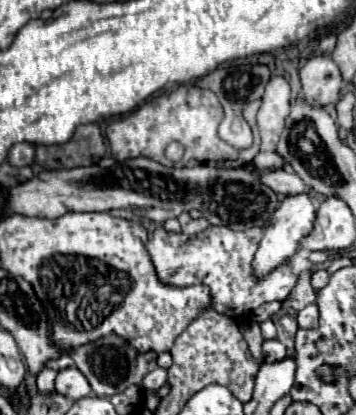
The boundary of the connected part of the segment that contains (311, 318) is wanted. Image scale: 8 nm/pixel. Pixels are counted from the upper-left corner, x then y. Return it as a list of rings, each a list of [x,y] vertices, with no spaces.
[[[310,304],[298,312],[298,326],[300,328],[316,328],[318,326],[318,308],[314,304]]]

